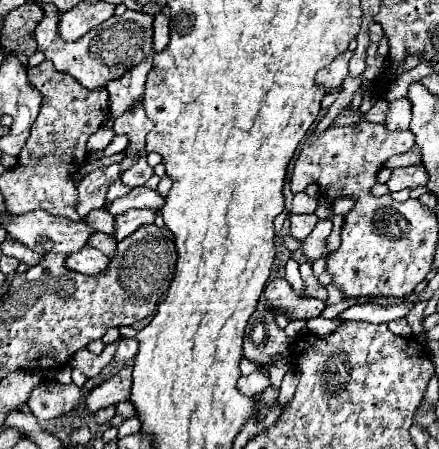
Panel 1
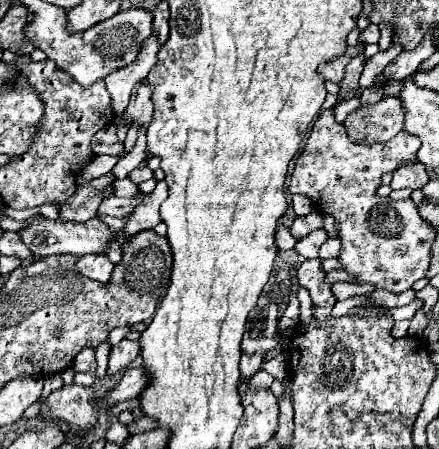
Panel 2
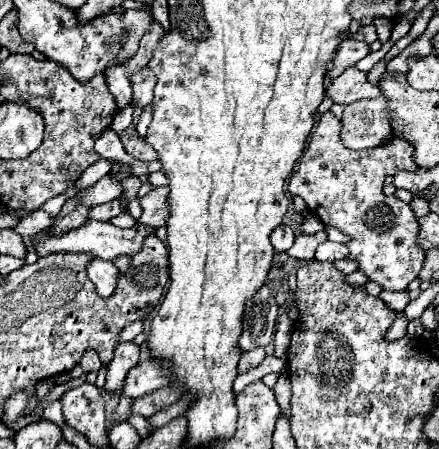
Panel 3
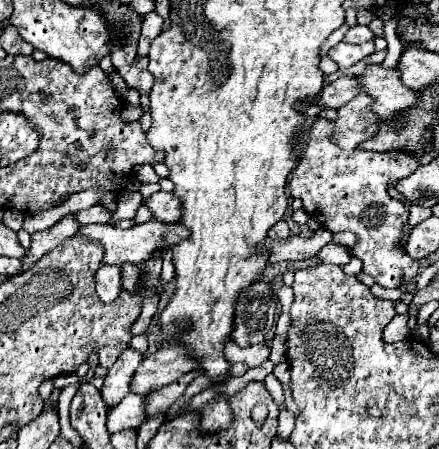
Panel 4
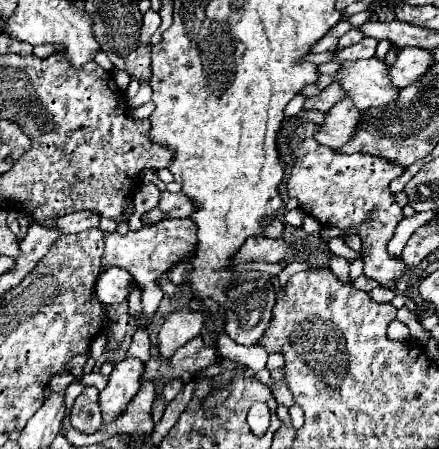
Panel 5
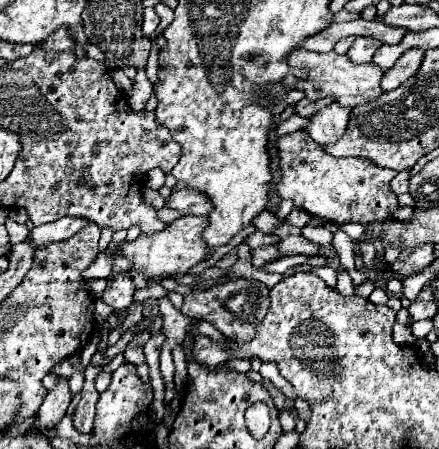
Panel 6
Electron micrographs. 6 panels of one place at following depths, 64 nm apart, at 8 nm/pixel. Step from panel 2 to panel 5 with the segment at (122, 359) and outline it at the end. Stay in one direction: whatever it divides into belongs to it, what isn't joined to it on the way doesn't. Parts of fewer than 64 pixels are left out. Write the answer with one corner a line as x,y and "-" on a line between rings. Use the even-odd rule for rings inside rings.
126,356
114,366
106,388
100,392
100,408
106,420
118,416
130,398
141,388
144,364
138,358

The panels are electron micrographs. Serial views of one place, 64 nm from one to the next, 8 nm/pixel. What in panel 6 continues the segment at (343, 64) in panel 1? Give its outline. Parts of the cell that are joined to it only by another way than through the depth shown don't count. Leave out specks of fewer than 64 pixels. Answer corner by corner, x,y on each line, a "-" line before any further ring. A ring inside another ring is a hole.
356,38
354,44
350,46
350,50
346,52
346,56
350,58
350,62
364,64
364,62
372,60
374,52
378,50
378,46
380,46
378,40
372,40
372,38

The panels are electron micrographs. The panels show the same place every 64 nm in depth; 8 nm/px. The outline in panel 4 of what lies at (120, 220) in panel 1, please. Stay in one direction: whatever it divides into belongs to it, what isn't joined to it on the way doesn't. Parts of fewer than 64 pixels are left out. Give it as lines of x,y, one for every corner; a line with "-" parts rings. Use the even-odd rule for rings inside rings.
164,190
154,192
150,198
146,198
146,206
154,214
154,220
162,224
170,224
180,218
180,204
176,204
172,192
164,192

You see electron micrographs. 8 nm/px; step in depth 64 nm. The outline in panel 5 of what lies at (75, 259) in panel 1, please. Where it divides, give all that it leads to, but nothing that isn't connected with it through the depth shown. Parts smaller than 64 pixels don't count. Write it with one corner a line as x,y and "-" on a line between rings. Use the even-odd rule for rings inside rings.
106,268
96,282
96,294
102,304
116,304
128,298
128,286
132,276
124,268

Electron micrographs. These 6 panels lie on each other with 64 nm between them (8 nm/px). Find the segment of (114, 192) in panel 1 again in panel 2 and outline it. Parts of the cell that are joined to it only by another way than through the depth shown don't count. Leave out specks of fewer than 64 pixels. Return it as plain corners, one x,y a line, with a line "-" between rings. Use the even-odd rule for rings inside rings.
117,179
114,182
113,196
130,197
135,196
139,192
138,185
129,179

